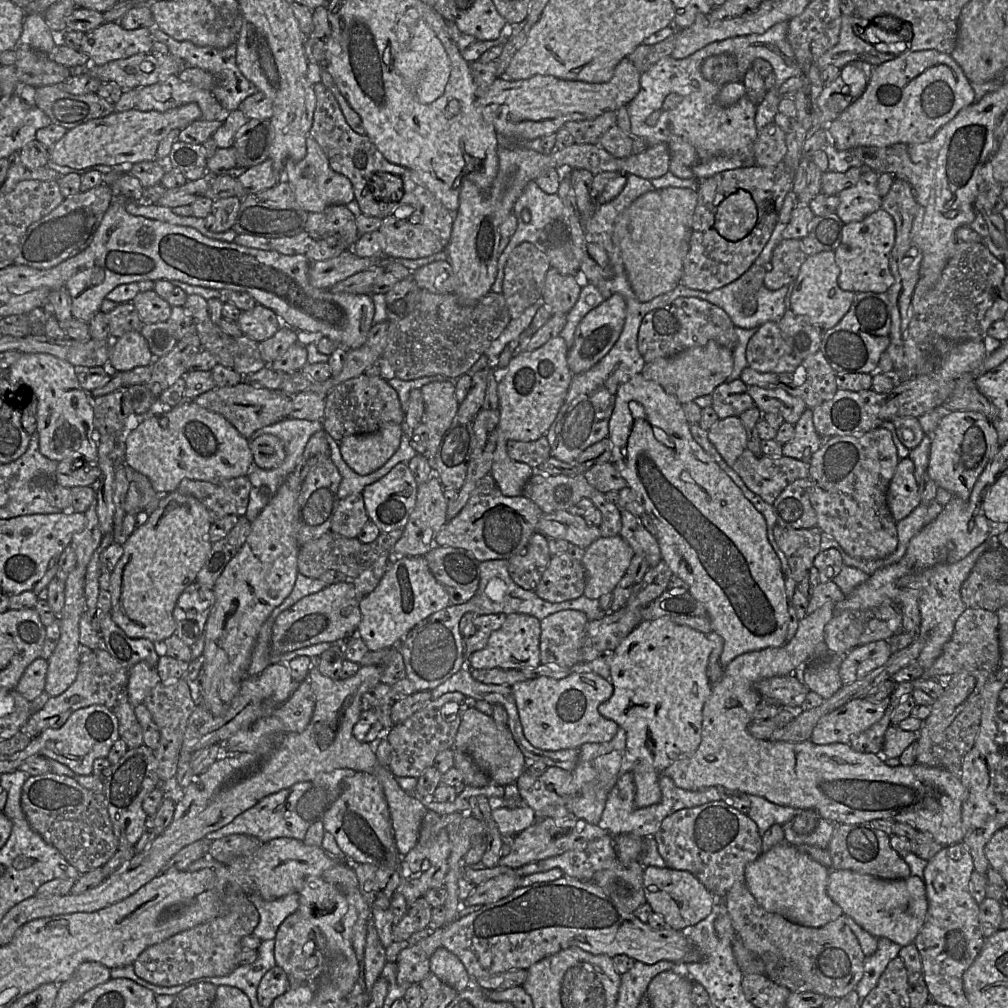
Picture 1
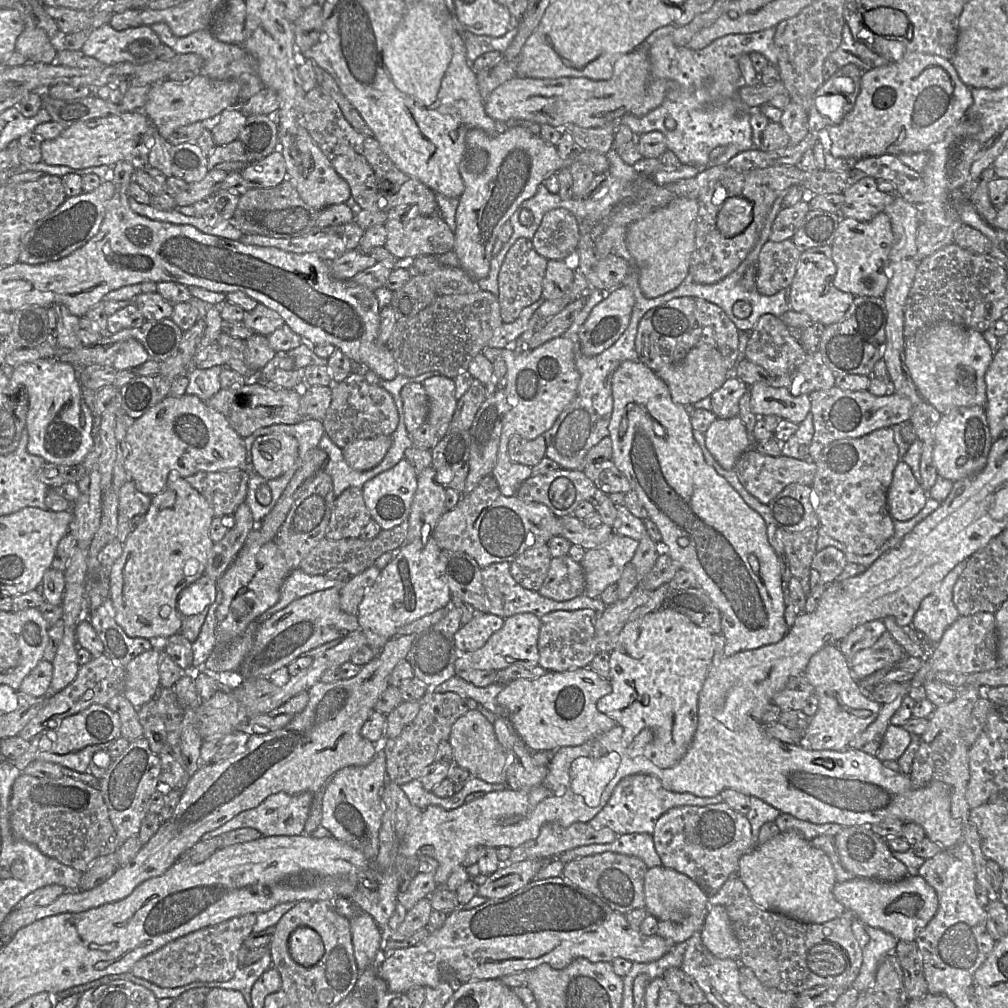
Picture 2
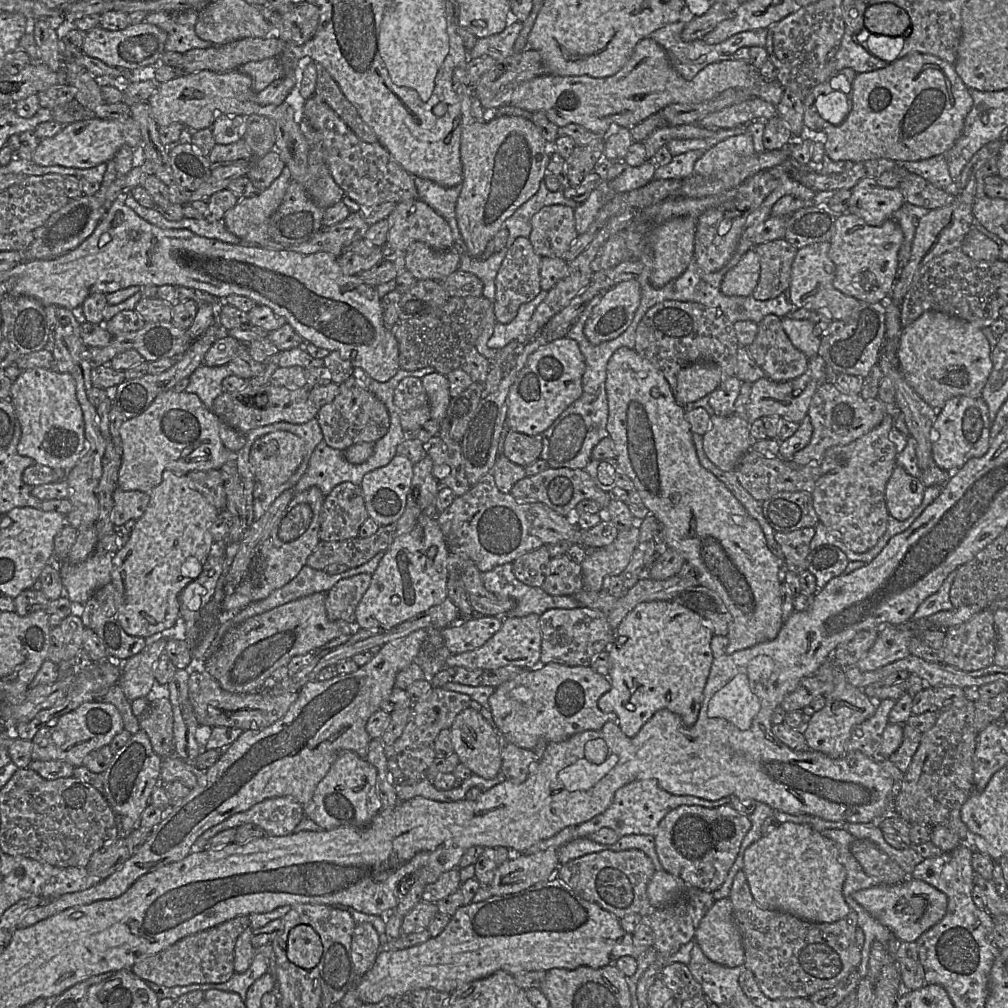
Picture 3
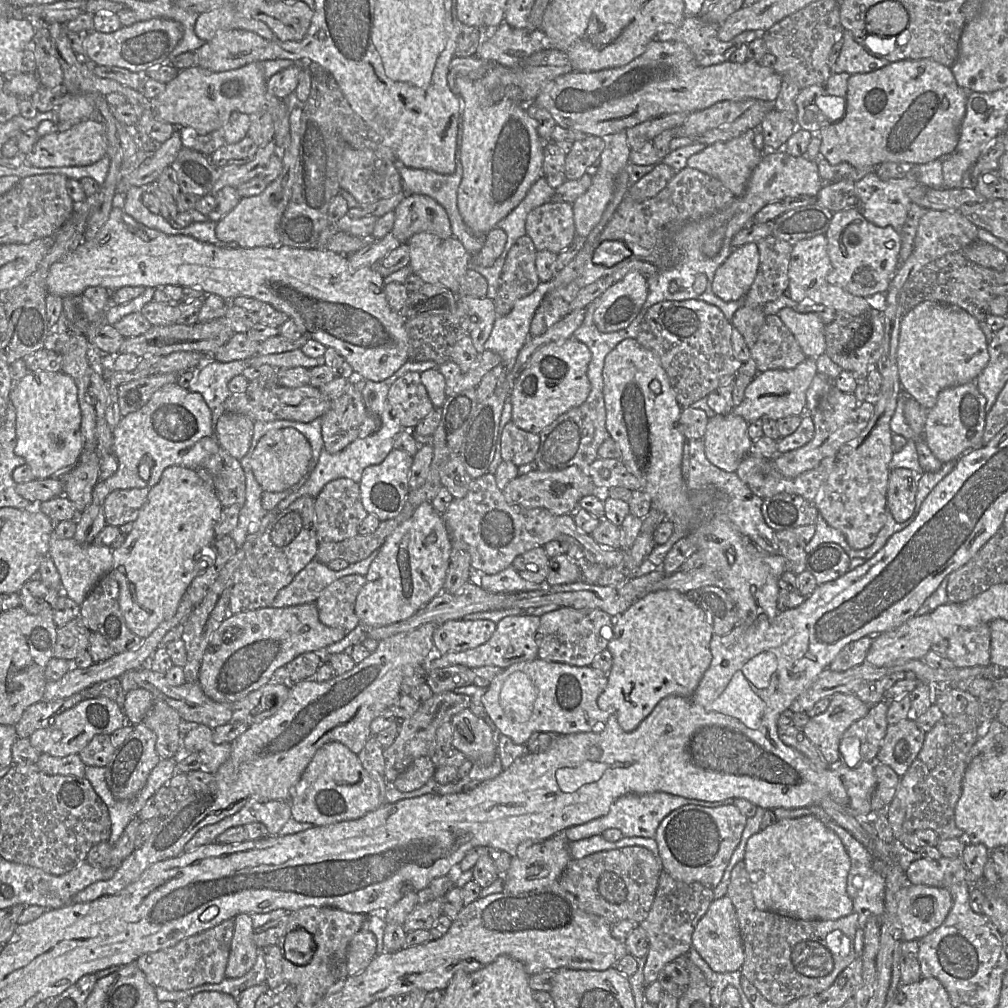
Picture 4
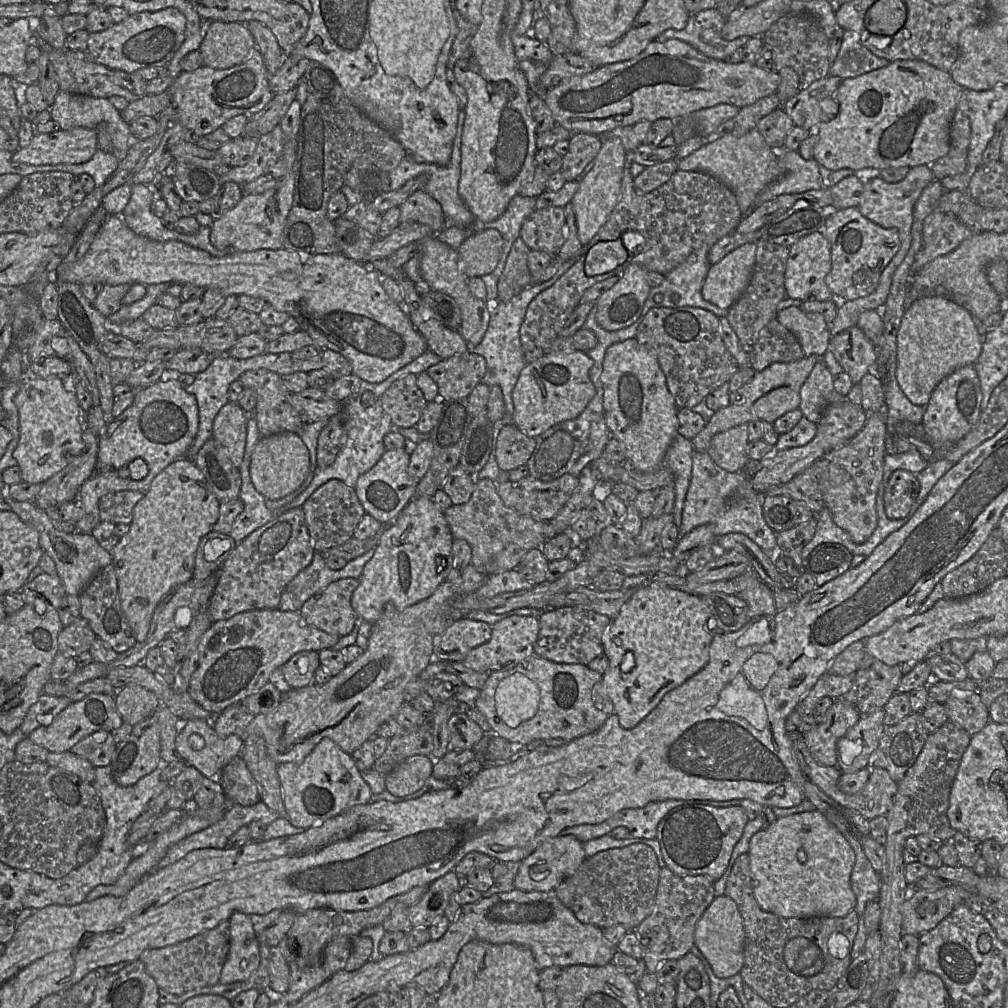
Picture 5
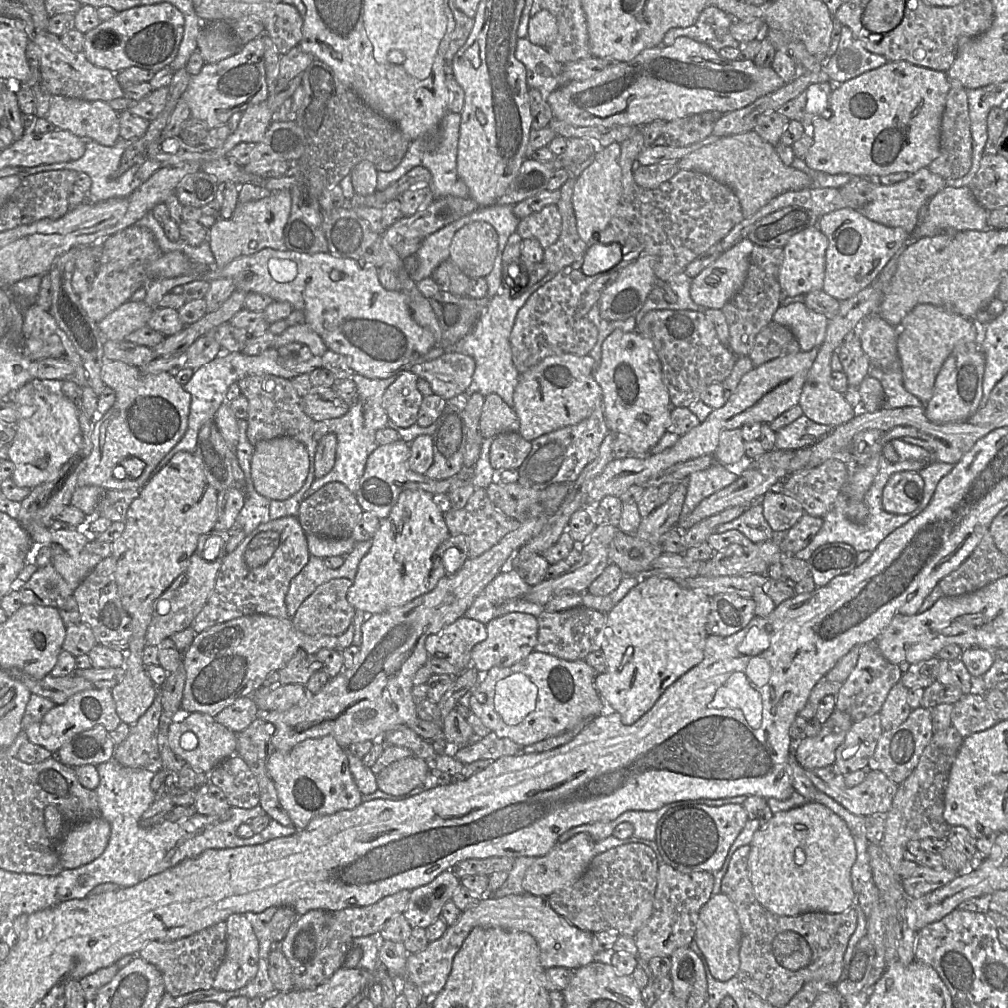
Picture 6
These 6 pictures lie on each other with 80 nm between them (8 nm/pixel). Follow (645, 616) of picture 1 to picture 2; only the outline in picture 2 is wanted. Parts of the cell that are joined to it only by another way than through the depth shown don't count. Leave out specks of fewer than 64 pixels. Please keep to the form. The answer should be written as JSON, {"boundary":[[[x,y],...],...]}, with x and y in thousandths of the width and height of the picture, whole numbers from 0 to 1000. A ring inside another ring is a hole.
{"boundary":[[[694,582],[666,585],[656,603],[681,610],[687,617],[699,623],[706,630],[716,627],[715,608]]]}

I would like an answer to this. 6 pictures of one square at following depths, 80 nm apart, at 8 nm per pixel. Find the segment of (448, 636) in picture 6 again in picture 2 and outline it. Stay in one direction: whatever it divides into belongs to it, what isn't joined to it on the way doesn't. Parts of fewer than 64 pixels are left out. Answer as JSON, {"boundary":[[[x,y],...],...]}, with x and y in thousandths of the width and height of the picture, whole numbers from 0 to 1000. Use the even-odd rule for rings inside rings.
{"boundary":[[[471,607],[467,616],[458,620],[450,630],[453,645],[455,648],[461,648],[476,644],[499,619],[500,614],[496,611]]]}

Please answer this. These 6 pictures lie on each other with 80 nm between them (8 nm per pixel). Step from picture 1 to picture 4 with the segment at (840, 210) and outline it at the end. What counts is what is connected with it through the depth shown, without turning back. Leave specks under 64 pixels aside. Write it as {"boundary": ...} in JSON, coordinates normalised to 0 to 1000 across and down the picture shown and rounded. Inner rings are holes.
{"boundary":[[[903,170],[901,173],[890,179],[876,180],[868,171],[860,173],[851,181],[848,181],[848,191],[849,191],[849,207],[852,211],[863,221],[871,225],[884,224],[894,233],[894,228],[900,218],[901,209],[904,200],[903,189],[912,183],[909,175]]]}

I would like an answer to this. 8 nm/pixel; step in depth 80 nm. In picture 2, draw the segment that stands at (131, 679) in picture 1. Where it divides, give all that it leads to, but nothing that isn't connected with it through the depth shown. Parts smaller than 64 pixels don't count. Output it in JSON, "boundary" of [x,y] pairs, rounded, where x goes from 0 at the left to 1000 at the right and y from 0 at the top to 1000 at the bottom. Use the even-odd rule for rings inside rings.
{"boundary":[[[151,643],[134,653],[124,662],[124,682],[122,689],[134,702],[154,692],[159,683],[158,658],[160,645]]]}

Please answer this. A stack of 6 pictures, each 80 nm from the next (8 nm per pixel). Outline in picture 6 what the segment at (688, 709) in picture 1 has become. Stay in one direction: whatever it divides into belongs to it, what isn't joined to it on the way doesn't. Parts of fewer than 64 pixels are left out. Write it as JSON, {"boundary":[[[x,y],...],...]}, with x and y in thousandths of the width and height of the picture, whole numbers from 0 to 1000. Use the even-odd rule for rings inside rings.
{"boundary":[[[646,571],[635,574],[622,590],[601,609],[594,628],[594,643],[599,648],[601,665],[592,668],[589,680],[601,697],[616,710],[619,719],[627,719],[643,706],[659,686],[698,653],[704,608],[704,592],[678,582],[666,573]]]}

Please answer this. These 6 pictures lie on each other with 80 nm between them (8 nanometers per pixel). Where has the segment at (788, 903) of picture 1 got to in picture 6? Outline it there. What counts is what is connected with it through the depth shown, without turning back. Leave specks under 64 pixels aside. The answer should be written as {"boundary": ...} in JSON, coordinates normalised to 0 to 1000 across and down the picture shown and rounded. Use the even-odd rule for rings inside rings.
{"boundary":[[[802,795],[793,801],[769,807],[759,818],[748,826],[744,840],[743,868],[748,888],[752,895],[762,904],[773,909],[792,909],[801,905],[832,907],[846,901],[847,896],[851,896],[844,874],[844,862],[849,854],[849,840],[847,832],[838,814],[818,799],[810,795]]]}

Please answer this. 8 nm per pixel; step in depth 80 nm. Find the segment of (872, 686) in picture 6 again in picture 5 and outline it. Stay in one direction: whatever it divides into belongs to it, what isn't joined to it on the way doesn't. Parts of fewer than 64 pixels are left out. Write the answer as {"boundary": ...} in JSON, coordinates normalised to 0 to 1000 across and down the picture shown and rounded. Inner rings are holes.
{"boundary":[[[862,649],[847,670],[846,679],[836,692],[849,701],[854,711],[876,702],[896,671],[892,660],[879,660]]]}

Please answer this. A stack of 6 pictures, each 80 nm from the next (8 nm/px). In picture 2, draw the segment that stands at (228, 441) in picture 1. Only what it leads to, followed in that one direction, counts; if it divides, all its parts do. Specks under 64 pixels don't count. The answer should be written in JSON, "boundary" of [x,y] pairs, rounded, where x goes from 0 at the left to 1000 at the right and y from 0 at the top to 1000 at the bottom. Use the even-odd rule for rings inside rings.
{"boundary":[[[193,392],[166,393],[152,403],[125,426],[124,437],[128,449],[123,464],[135,485],[148,492],[160,489],[166,480],[170,467],[185,474],[196,468],[215,468],[225,465],[244,466],[244,445],[241,435],[228,423],[217,409],[207,405],[202,398]]]}

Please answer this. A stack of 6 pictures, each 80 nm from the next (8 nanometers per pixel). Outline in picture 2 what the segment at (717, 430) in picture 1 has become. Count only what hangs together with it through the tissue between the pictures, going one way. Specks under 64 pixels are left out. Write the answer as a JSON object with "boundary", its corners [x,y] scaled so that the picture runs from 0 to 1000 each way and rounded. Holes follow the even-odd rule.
{"boundary":[[[733,413],[710,415],[699,429],[699,440],[719,466],[726,466],[732,454],[748,441]]]}

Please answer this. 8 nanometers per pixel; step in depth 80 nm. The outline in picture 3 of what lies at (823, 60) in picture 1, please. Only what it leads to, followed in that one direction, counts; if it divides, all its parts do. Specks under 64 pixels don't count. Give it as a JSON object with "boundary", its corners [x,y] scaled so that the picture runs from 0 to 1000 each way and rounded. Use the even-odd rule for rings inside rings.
{"boundary":[[[839,25],[828,60],[829,71],[837,67],[845,67],[850,72],[859,72],[875,68],[882,63],[865,55],[854,41],[846,36],[846,32]]]}

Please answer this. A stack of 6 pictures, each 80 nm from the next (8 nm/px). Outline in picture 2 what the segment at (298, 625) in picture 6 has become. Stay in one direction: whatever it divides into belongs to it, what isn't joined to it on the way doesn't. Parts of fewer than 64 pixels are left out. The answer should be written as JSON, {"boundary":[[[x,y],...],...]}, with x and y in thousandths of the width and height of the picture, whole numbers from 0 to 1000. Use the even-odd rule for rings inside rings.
{"boundary":[[[368,561],[358,568],[348,571],[337,584],[337,603],[347,610],[354,610],[355,602],[364,585],[372,578],[377,564]]]}

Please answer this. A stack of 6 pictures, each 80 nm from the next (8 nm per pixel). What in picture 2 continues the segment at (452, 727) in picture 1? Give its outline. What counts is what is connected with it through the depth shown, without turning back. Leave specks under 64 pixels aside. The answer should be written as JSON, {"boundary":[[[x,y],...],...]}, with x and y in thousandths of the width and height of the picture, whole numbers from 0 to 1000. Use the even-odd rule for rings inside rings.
{"boundary":[[[425,686],[417,694],[417,703],[412,712],[392,732],[385,732],[381,741],[384,774],[400,779],[416,773],[430,756],[437,736],[445,734],[452,714],[465,704],[463,692],[452,687]]]}

